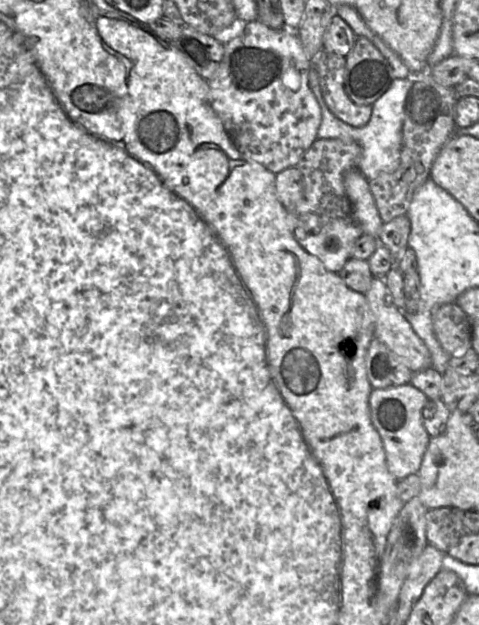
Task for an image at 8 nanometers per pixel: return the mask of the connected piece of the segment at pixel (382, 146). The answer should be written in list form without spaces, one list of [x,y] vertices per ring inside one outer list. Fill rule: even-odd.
[[[313,65],[309,72],[309,86],[319,103],[322,114],[317,137],[319,139],[341,139],[357,142],[362,148],[358,169],[369,181],[380,173],[394,172],[400,165],[404,106],[414,81],[415,78],[412,75],[405,79],[393,79],[387,91],[372,105],[372,115],[369,122],[364,127],[356,128],[341,121],[330,112],[322,95],[318,71]]]

